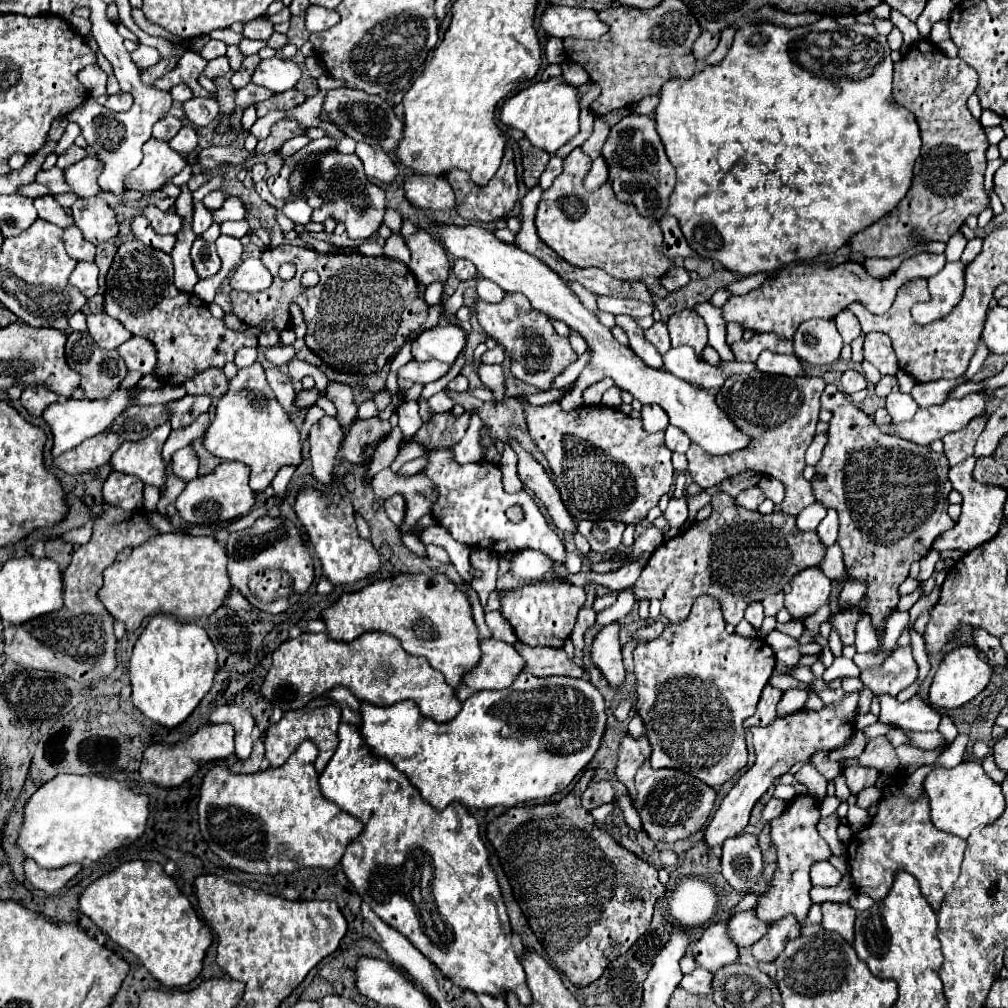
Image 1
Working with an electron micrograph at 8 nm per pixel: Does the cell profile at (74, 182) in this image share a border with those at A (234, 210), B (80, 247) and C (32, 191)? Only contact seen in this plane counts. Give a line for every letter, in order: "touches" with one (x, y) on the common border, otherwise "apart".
A: apart
B: apart
C: apart

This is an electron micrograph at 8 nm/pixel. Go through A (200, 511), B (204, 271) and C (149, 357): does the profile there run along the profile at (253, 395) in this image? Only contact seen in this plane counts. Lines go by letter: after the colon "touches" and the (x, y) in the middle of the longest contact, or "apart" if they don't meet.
A: touches (249, 471)
B: apart
C: apart

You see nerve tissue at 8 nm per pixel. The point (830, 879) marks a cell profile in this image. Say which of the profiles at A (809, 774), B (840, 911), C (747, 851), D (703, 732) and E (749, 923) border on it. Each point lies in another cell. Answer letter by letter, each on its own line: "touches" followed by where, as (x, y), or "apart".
A: apart
B: apart
C: apart
D: apart
E: apart

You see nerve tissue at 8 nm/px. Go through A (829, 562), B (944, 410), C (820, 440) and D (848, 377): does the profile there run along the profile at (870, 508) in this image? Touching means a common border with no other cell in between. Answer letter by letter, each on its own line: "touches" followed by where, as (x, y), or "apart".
A: touches (842, 553)
B: touches (908, 439)
C: touches (823, 448)
D: touches (842, 391)

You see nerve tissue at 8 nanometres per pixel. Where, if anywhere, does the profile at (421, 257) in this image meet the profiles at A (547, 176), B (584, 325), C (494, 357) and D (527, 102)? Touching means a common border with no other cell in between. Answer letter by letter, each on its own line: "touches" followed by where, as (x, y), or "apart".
A: apart
B: touches (442, 246)
C: apart
D: apart

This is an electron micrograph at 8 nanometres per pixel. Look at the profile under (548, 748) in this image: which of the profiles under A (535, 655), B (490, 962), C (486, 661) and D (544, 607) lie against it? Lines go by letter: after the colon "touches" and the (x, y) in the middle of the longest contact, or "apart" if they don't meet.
A: touches (552, 675)
B: touches (407, 777)
C: touches (501, 688)
D: apart

